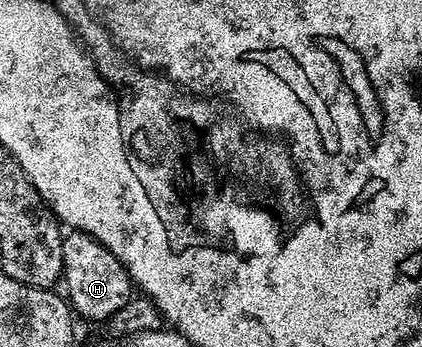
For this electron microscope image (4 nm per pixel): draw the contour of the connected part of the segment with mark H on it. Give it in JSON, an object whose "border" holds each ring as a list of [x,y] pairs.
{"border":[[[67,230],[62,237],[62,274],[66,283],[65,298],[73,312],[86,319],[102,319],[109,321],[132,298],[132,280],[126,267],[100,241],[96,241],[88,233]]]}

